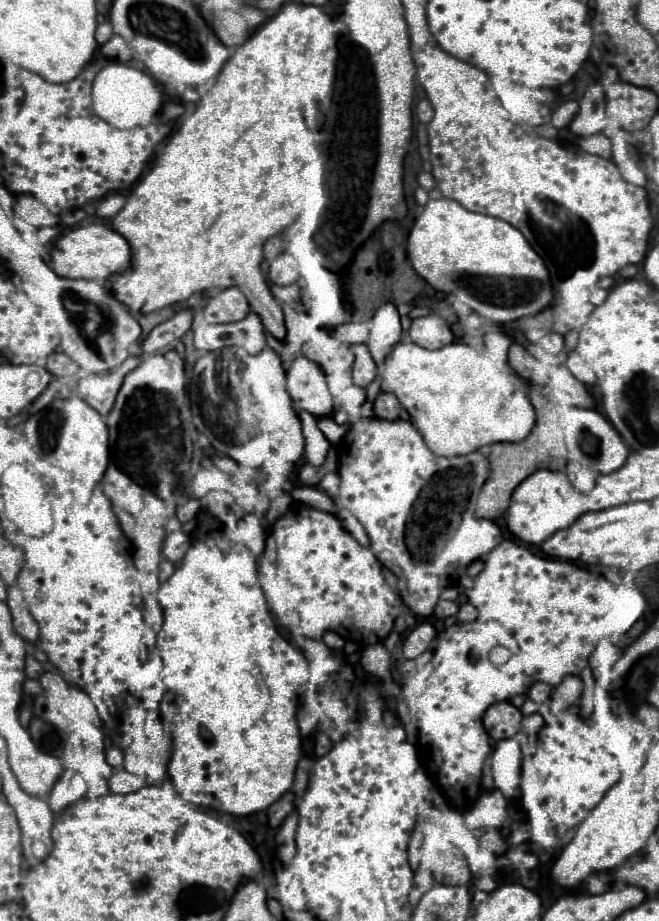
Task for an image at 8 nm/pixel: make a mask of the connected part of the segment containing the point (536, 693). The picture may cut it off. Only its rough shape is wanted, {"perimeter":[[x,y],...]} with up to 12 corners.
{"perimeter":[[535,682],[527,696],[537,704],[545,702],[551,686]]}

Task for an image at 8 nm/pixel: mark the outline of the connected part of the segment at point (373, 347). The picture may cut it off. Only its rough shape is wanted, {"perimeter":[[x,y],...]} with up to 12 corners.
{"perimeter":[[383,304],[365,342],[379,370],[401,338],[399,314]]}

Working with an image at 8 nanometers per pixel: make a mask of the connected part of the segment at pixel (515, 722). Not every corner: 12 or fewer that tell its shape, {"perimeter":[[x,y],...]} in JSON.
{"perimeter":[[505,700],[489,706],[483,726],[493,740],[515,736],[523,714]]}

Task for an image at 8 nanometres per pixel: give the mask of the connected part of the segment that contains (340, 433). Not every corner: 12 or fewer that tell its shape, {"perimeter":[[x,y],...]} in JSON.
{"perimeter":[[337,422],[325,424],[325,438],[331,444],[345,436],[347,426]]}

